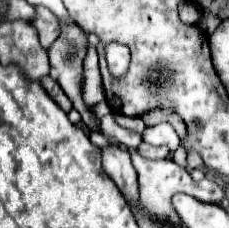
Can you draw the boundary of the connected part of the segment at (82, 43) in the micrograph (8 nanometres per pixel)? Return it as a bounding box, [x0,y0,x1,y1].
[50,25,92,125]

